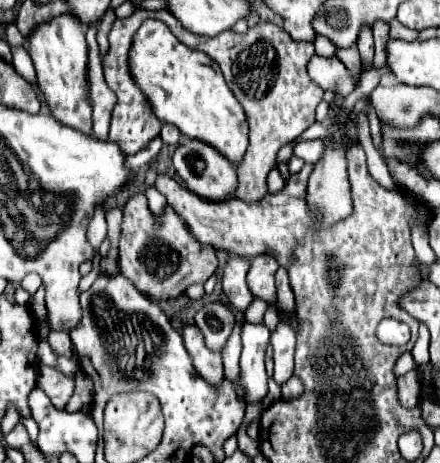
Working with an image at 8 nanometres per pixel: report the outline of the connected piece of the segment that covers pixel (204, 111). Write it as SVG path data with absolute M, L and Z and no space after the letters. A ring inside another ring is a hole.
M145 20L135 34L129 66L161 122L175 124L191 140L213 146L233 166L239 166L249 144L247 114L225 84L221 68L207 54L181 44L163 22Z

